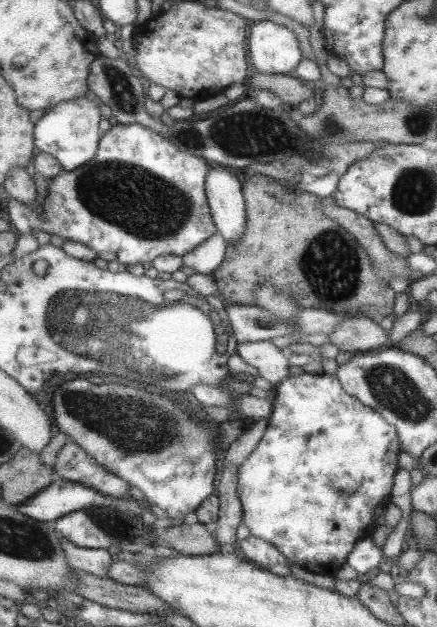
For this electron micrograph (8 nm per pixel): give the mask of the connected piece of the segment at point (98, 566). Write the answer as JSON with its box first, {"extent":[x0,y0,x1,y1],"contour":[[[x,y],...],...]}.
{"extent":[60,535,112,577],"contour":[[[60,535],[62,552],[66,553],[68,565],[76,571],[84,571],[94,576],[106,577],[112,564],[112,554],[108,549],[84,548],[76,546]]]}

